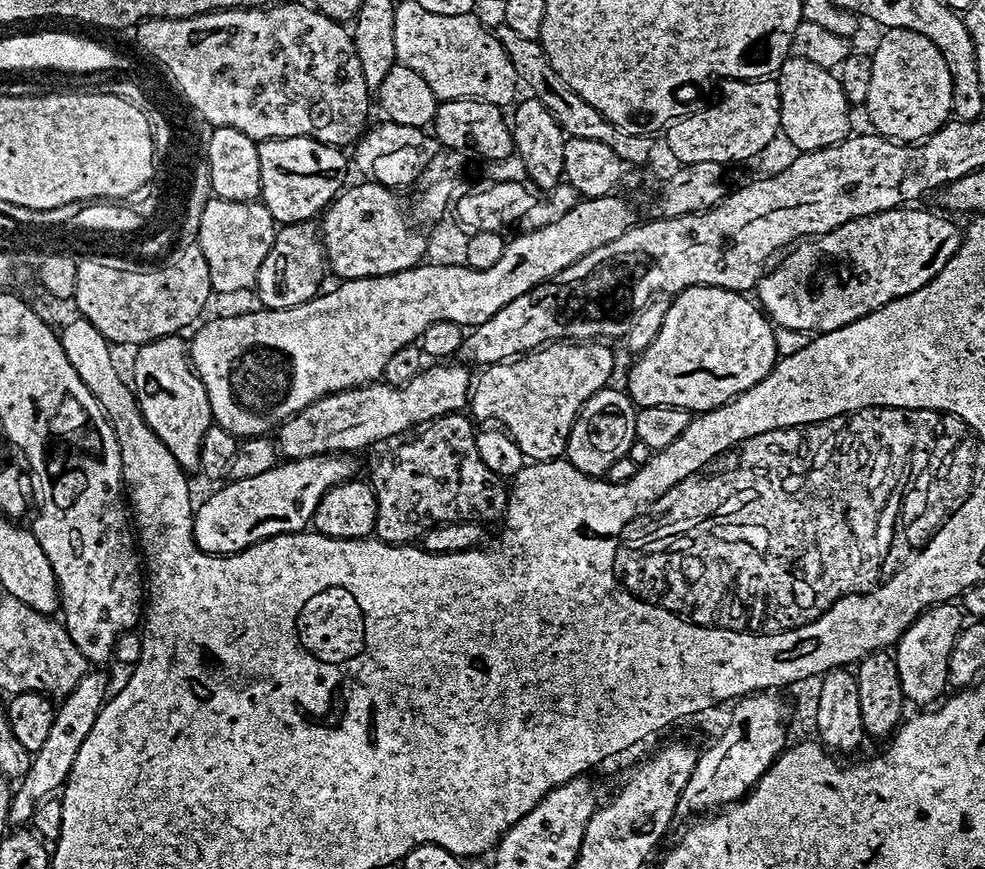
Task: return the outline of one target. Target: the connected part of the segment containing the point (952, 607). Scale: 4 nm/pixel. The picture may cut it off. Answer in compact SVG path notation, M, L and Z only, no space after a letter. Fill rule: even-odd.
M959 603L933 604L931 608L921 612L919 618L900 635L894 648L894 657L905 701L912 703L913 700L916 704L924 704L920 706L932 706L945 695L944 688L949 687L948 659L965 623L964 618L966 620Z

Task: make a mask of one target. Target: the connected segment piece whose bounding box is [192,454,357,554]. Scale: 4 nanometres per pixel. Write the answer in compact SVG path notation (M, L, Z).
M352 454L319 455L300 459L285 459L266 474L254 474L241 480L228 482L225 488L212 492L204 501L199 501L192 517L192 529L196 545L209 554L239 554L263 540L281 536L287 532L303 532L312 523L318 502L334 486L344 484L357 475L356 460Z

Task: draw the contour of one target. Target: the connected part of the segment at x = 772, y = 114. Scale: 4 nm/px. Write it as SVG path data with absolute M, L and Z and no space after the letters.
M775 79L741 80L731 85L728 97L721 104L712 104L693 116L684 116L680 121L669 123L668 148L672 156L681 165L697 164L698 162L714 162L731 166L735 160L748 160L756 156L780 132L780 86Z

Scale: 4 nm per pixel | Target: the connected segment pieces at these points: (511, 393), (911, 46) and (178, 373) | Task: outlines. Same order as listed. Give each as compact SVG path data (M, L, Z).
M557 342L503 364L487 365L470 392L471 415L499 425L529 461L561 459L580 408L611 381L612 352L607 347L611 348L604 342Z
M890 28L883 33L884 37L876 44L876 53L871 53L872 73L870 90L866 101L868 120L875 131L897 142L919 142L935 134L952 116L952 79L946 66L946 58L922 34L905 28Z
M179 335L164 336L161 340L152 340L149 344L139 345L136 361L132 364L132 376L130 384L136 394L136 401L140 407L140 413L144 420L162 438L162 446L174 454L174 458L185 470L199 469L200 451L204 446L204 435L208 428L213 427L212 411L210 410L210 398L206 394L206 386L201 382L200 375L192 366L189 356L190 348L187 343L180 341Z

